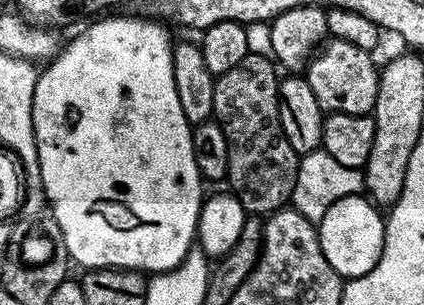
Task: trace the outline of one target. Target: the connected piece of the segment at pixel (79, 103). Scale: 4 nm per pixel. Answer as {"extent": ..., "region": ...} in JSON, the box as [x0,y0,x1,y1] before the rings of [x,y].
{"extent":[32,16,204,275],"region":[[[108,16],[99,17],[102,18],[99,22],[92,23],[83,34],[76,35],[67,46],[65,43],[49,65],[39,73],[32,100],[32,124],[40,160],[40,176],[44,184],[48,210],[54,213],[53,225],[61,234],[66,251],[77,265],[79,262],[82,268],[91,270],[117,268],[149,272],[151,275],[162,274],[180,265],[186,253],[195,245],[198,217],[204,201],[204,193],[202,194],[204,179],[196,168],[196,156],[192,156],[192,127],[184,116],[184,108],[180,108],[180,96],[176,96],[176,80],[172,76],[172,52],[175,43],[170,42],[171,31],[153,17],[104,17]]]}

